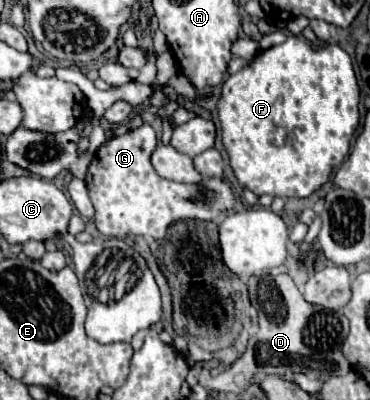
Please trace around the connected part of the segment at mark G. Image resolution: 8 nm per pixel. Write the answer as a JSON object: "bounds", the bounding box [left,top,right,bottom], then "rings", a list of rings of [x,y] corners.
{"bounds":[86,124,236,240],"rings":[[[142,124],[136,130],[106,140],[94,154],[86,174],[86,186],[96,208],[96,228],[106,238],[142,236],[146,240],[162,240],[172,222],[188,218],[218,222],[234,208],[236,198],[222,178],[202,178],[198,184],[184,184],[158,176],[150,164],[154,148],[156,134],[152,126]]]}

